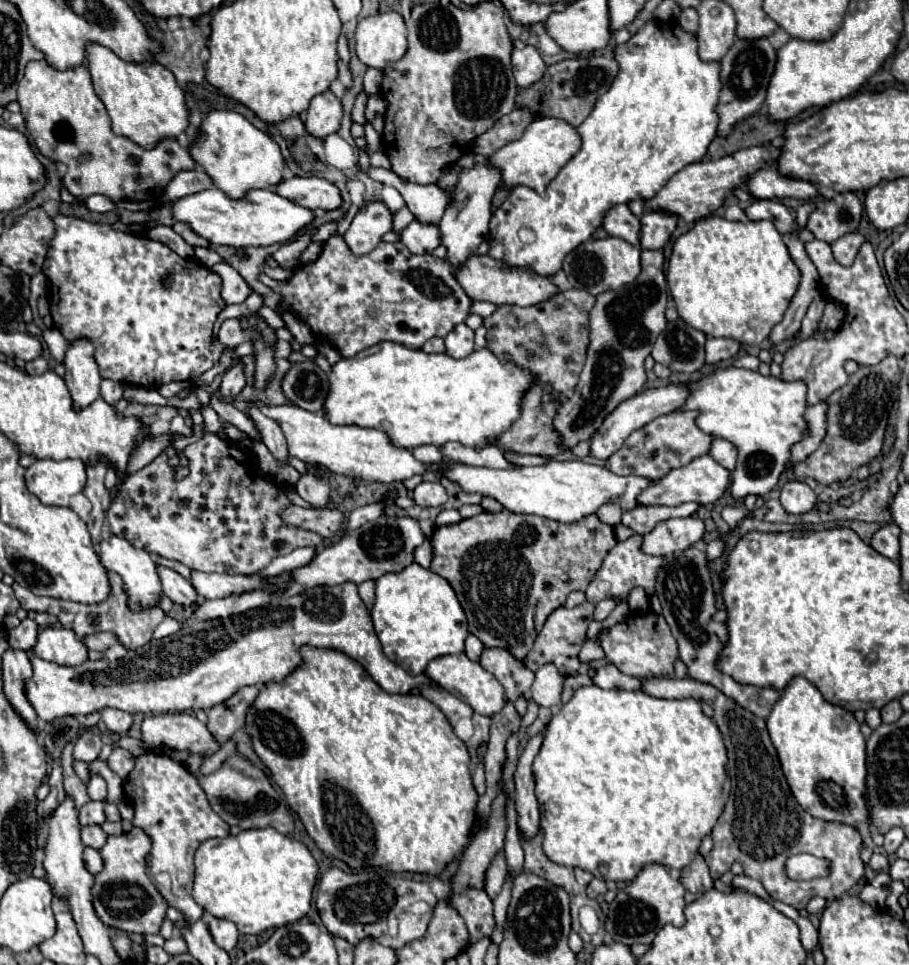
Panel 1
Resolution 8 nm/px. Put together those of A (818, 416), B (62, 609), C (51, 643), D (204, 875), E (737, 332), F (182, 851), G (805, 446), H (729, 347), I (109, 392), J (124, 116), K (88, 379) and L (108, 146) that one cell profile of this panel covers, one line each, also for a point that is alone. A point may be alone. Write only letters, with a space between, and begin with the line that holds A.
A G
B
C
D
E
F
H
I
J
K
L

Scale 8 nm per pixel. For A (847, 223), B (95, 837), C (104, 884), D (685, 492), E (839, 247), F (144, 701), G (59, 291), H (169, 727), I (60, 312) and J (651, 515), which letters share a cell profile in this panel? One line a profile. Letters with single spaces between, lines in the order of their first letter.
A
B
C
D
E
F
G I
H
J

